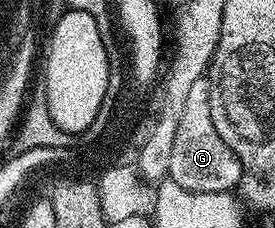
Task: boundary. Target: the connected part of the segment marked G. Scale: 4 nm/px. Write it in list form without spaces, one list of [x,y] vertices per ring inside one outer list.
[[[207,78],[194,81],[190,89],[190,98],[186,100],[179,113],[175,120],[175,130],[171,132],[172,146],[167,152],[170,157],[167,178],[182,185],[182,189],[194,193],[235,192],[240,186],[240,162],[230,145],[226,145],[222,137],[218,137],[218,129],[214,129],[214,117],[210,115],[210,89]]]

